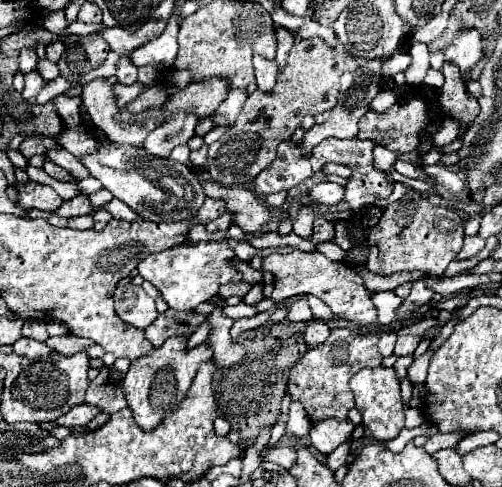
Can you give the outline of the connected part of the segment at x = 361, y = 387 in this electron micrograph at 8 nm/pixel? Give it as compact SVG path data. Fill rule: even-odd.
M375 366L375 368L365 368L359 370L357 374L353 374L351 378L351 390L355 394L355 402L357 408L363 416L363 424L365 428L377 438L377 440L393 440L405 422L405 404L401 400L401 390L399 390L399 378L395 374L393 368L385 368L385 366Z

